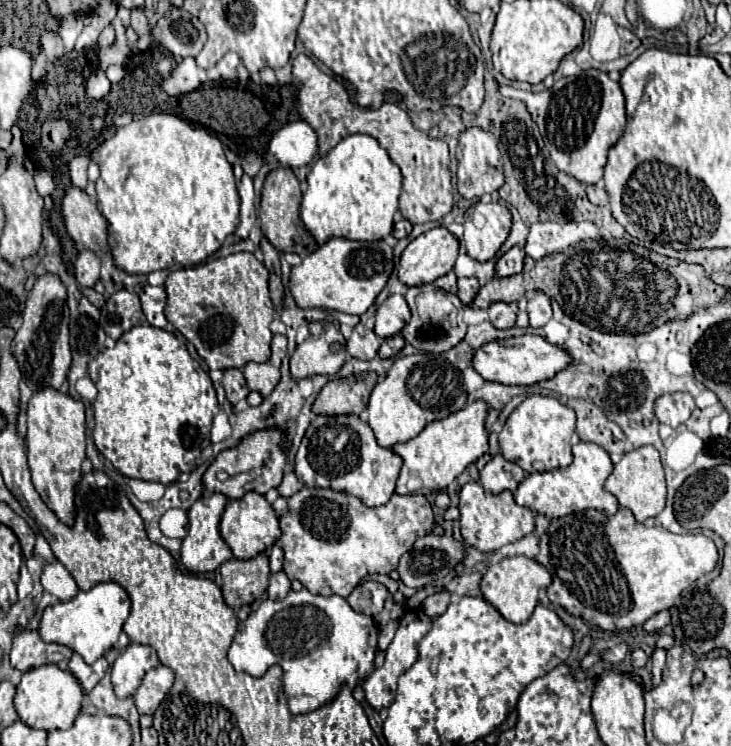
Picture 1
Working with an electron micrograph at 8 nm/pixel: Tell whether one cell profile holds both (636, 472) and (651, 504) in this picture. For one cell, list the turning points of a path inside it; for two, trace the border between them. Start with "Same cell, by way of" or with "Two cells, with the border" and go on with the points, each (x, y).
Same cell, by way of (640, 491)

